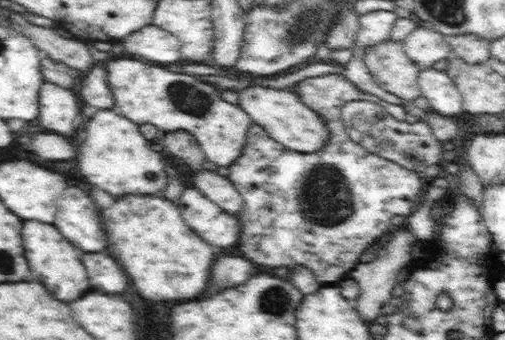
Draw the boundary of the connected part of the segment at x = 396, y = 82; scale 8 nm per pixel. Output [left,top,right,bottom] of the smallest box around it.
[362,40,423,100]

